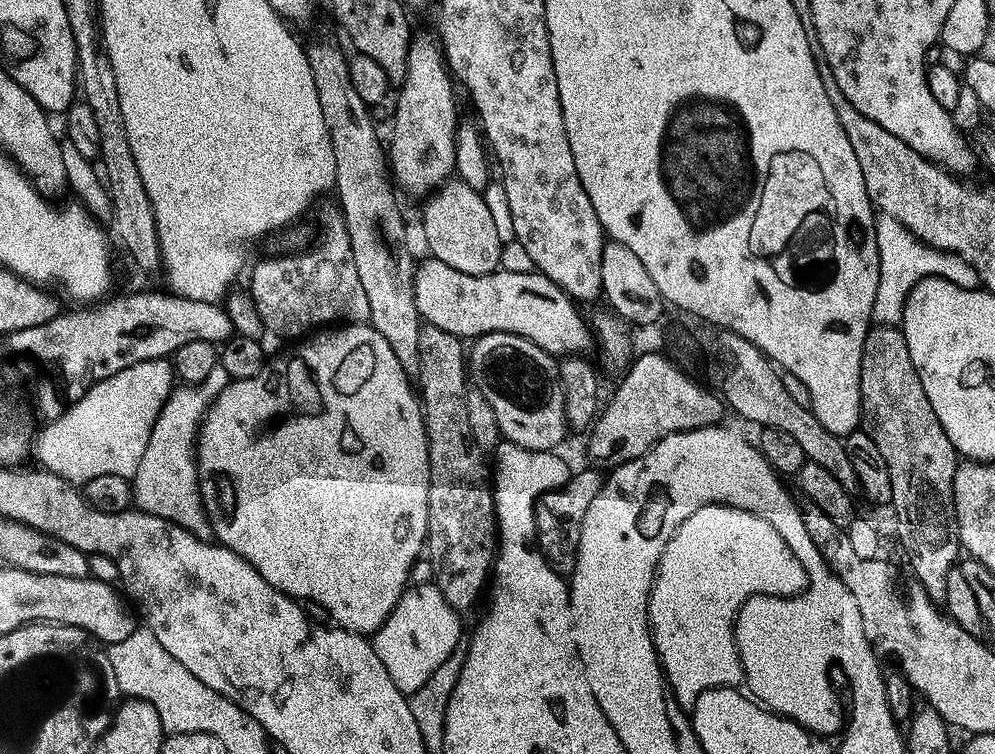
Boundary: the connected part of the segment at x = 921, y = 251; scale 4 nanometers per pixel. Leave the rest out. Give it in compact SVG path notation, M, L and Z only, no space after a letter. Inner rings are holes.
M881 215L876 221L876 245L878 246L878 262L880 273L878 274L878 290L874 294L874 306L872 307L872 320L880 326L896 326L903 321L904 303L908 297L908 291L919 280L928 276L936 276L939 280L946 280L953 289L977 287L978 277L975 270L967 264L961 256L955 256L953 252L940 252L929 244L923 244L916 239L913 232L908 232L894 218Z

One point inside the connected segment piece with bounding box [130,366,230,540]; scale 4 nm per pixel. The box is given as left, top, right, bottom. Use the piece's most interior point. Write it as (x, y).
(166, 484)

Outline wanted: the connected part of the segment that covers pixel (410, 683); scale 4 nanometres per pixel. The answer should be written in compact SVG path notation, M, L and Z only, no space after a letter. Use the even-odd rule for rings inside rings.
M435 583L418 584L405 588L384 625L371 637L373 650L382 658L382 666L390 674L390 682L405 694L426 685L434 670L450 657L462 633L457 609L446 602Z

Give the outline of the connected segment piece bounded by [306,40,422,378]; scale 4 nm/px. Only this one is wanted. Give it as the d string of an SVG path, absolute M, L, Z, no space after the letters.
M316 40L306 48L310 70L314 74L314 86L318 90L318 102L322 106L322 118L326 122L326 130L330 134L330 146L334 156L334 192L340 195L338 207L344 215L344 225L350 234L350 246L354 254L354 266L358 266L358 279L366 290L366 299L370 302L370 323L372 327L390 342L390 350L394 350L394 358L402 362L402 370L409 378L419 377L420 359L418 358L418 334L422 321L412 293L412 277L414 275L414 259L404 245L404 216L396 205L397 193L386 167L386 152L380 148L380 140L376 137L376 128L368 117L369 105L358 98L358 90L354 90L354 82L350 82L348 73L349 57L332 40Z

